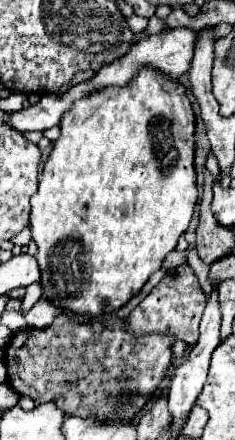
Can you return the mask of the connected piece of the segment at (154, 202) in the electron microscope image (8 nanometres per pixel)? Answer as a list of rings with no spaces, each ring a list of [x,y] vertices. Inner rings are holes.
[[[142,70],[130,86],[124,88],[106,88],[100,92],[90,94],[84,100],[78,100],[64,116],[60,122],[62,134],[54,142],[54,148],[50,152],[50,158],[44,164],[44,172],[40,176],[38,192],[32,196],[32,212],[30,212],[30,230],[32,230],[32,240],[38,246],[38,266],[40,266],[40,286],[42,286],[42,296],[52,302],[58,308],[68,308],[76,316],[88,316],[88,318],[98,318],[98,316],[108,316],[118,312],[122,306],[126,306],[134,296],[140,294],[144,284],[148,282],[150,274],[162,268],[164,258],[176,248],[178,238],[186,232],[192,214],[194,214],[194,204],[198,198],[196,190],[196,174],[194,174],[194,112],[190,106],[190,100],[186,98],[186,88],[172,78],[162,78],[162,74],[154,74],[154,70]]]

